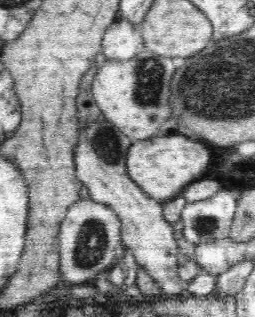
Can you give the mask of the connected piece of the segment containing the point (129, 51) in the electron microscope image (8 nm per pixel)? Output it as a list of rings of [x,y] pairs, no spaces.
[[[123,16],[110,24],[101,44],[101,51],[108,62],[125,62],[134,59],[145,49],[142,31]]]

